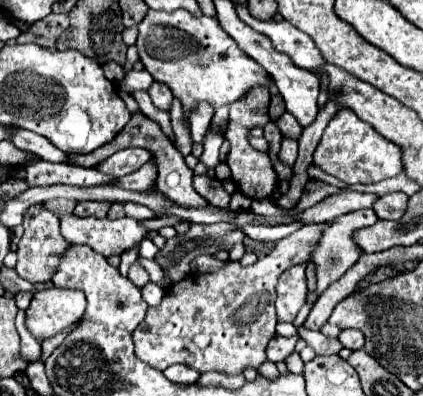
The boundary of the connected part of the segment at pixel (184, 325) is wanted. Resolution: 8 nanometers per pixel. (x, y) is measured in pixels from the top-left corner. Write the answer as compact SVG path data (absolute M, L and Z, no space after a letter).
M310 223L300 227L296 233L278 241L276 249L270 255L260 257L254 265L240 265L240 261L226 261L226 265L214 273L188 273L182 281L172 283L158 307L150 307L146 319L136 327L132 333L136 345L136 357L154 369L164 371L174 363L184 363L198 373L218 371L226 375L242 375L244 369L254 367L258 369L262 363L268 361L266 345L274 337L276 327L276 283L278 277L292 265L308 263L318 241L322 239L322 231L330 225L326 223Z

